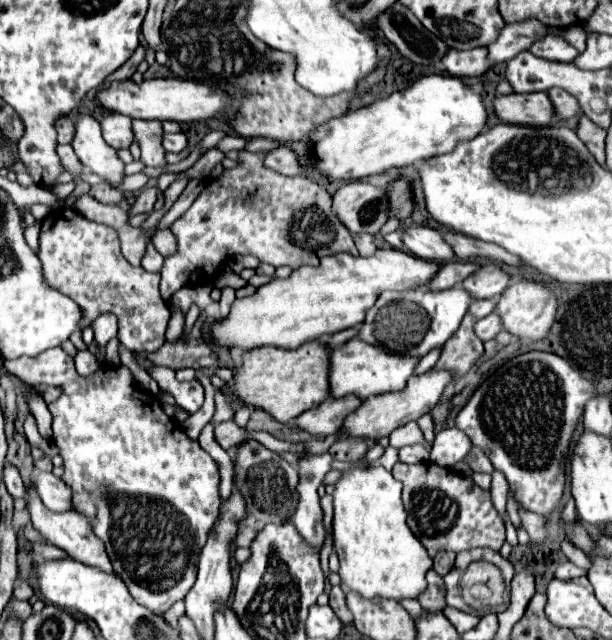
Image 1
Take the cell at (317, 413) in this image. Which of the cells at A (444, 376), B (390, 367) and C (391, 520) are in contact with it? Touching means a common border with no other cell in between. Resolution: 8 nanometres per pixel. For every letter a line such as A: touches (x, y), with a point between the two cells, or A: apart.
A: touches (350, 414)
B: touches (349, 394)
C: apart

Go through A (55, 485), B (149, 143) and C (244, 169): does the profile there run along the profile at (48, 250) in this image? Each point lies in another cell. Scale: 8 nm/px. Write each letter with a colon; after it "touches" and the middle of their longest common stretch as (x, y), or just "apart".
A: apart
B: apart
C: touches (158, 287)

